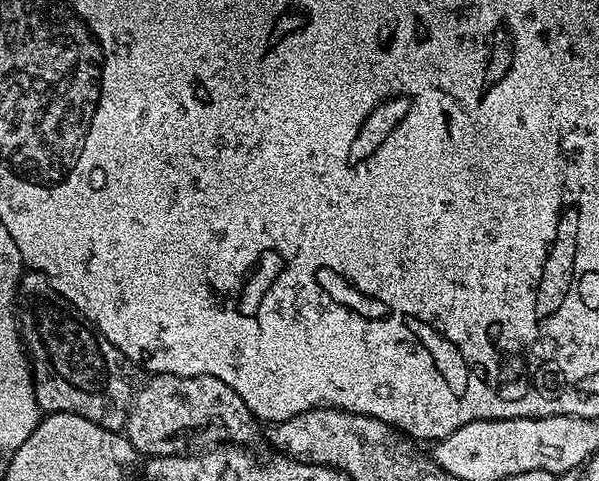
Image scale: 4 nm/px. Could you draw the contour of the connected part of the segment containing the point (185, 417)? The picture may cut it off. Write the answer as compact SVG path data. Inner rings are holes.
M152 375L144 388L132 396L132 408L128 411L126 434L130 445L134 445L137 456L155 457L158 455L182 455L197 449L212 449L217 445L248 445L256 439L258 420L250 413L246 401L218 377L195 375L182 377L178 375Z

